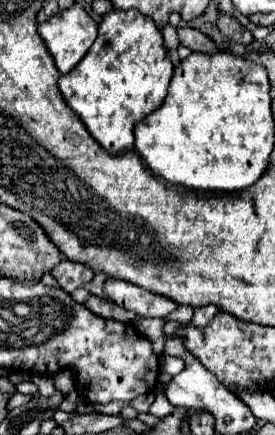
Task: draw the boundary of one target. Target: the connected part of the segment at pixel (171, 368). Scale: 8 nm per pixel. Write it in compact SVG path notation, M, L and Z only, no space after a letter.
M166 353L160 355L160 369L162 369L164 373L178 375L178 373L182 371L182 367L184 367L184 361L182 361L182 359L178 359L178 357L170 357L170 355L166 355Z

